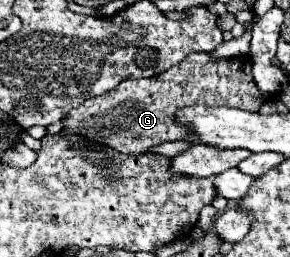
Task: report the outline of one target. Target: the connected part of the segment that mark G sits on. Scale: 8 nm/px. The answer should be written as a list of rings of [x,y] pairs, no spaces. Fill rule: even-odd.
[[[195,52],[183,58],[179,66],[171,66],[155,78],[127,80],[103,96],[87,98],[81,106],[73,108],[67,114],[65,130],[81,134],[125,154],[143,154],[163,142],[187,140],[191,138],[191,134],[187,134],[187,126],[179,126],[179,122],[175,122],[175,110],[207,104],[259,112],[265,102],[273,100],[273,96],[263,94],[257,88],[251,68],[253,60],[249,56],[215,58],[213,54]]]

